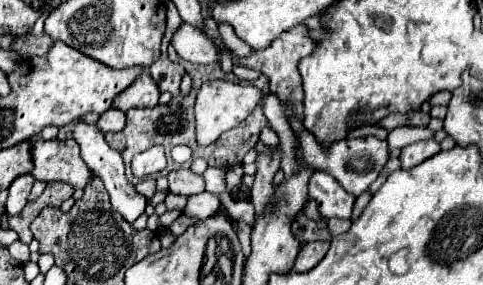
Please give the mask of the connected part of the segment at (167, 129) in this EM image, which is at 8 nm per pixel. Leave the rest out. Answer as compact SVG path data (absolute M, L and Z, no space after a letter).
M180 62L186 72L192 76L192 92L188 96L178 96L178 98L172 98L166 106L158 104L154 108L136 108L136 110L128 110L126 112L126 128L122 132L108 132L106 134L106 142L112 150L120 152L124 162L126 162L126 178L132 182L132 184L138 184L140 178L136 178L134 174L130 174L130 160L134 154L138 152L144 152L148 148L152 148L154 144L162 144L166 148L166 152L170 152L170 148L174 144L186 144L192 148L192 156L194 158L204 158L210 166L224 166L224 168L232 168L230 164L230 156L226 156L226 150L220 148L218 144L220 142L214 142L206 148L202 148L198 142L196 142L196 132L194 132L194 100L196 100L196 94L198 94L198 88L210 80L210 78L226 78L226 74L222 72L222 68L218 64L212 64L212 66L196 66L196 64L188 64L188 62Z

